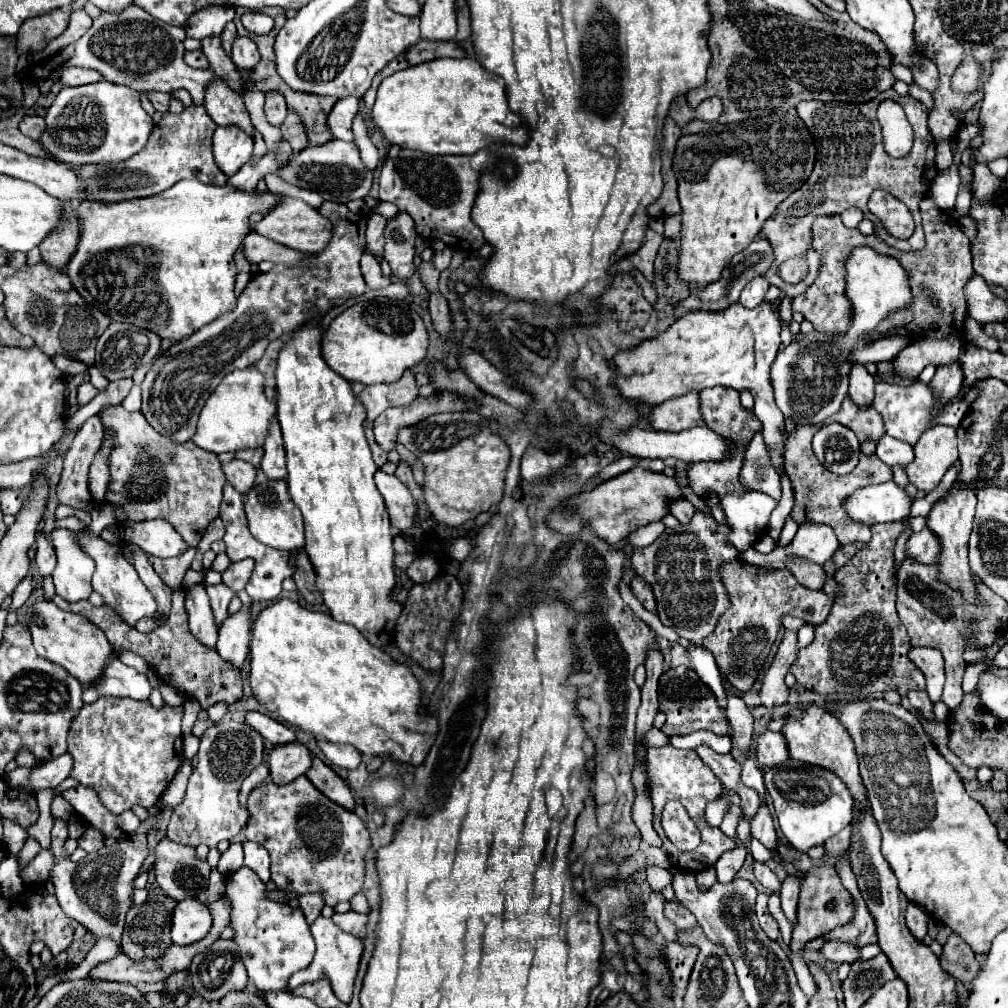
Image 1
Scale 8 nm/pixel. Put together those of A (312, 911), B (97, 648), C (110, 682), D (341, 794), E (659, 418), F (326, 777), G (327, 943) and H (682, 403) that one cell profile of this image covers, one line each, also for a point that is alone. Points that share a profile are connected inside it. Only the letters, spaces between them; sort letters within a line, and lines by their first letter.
A
B
C
D F
E H
G

